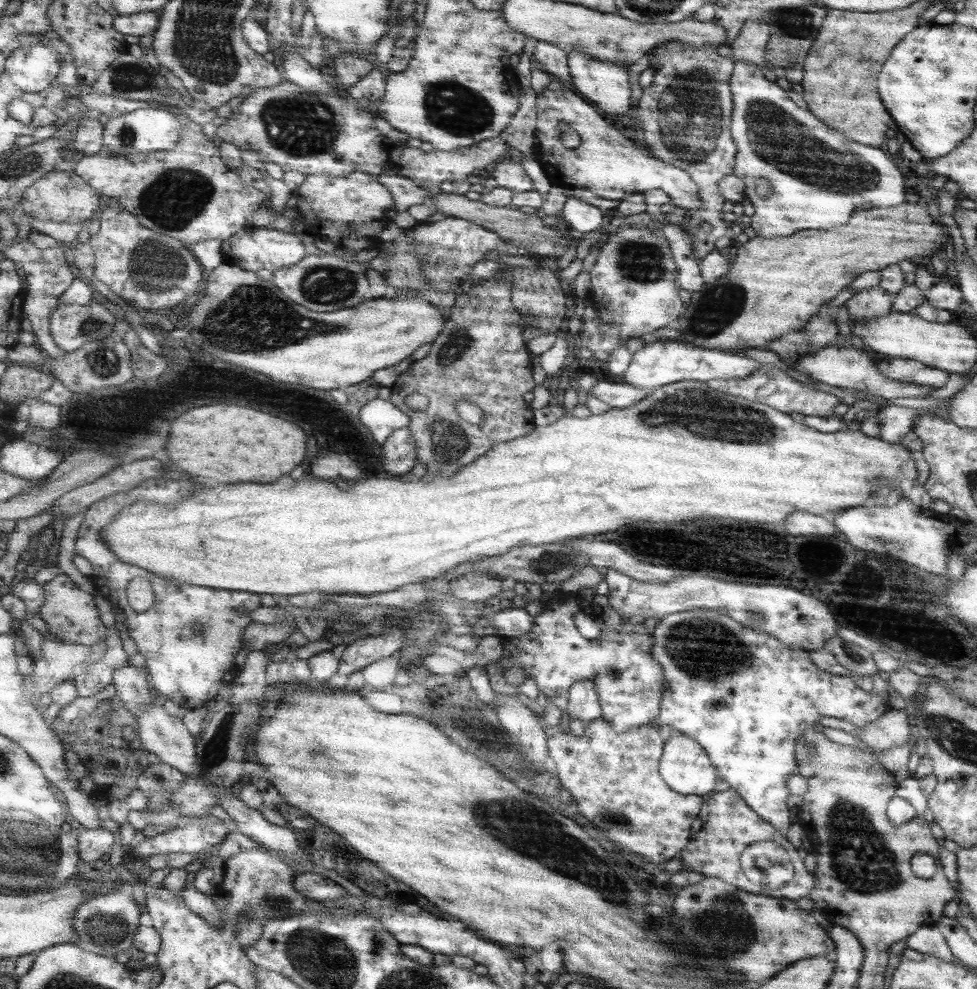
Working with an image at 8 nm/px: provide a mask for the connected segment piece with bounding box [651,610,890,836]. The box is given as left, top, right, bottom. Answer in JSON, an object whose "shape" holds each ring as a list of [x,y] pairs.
{"shape":[[[686,610],[675,612],[661,617],[655,625],[652,634],[651,656],[662,668],[664,680],[663,693],[659,703],[659,712],[656,716],[656,724],[661,726],[671,726],[672,729],[685,734],[687,738],[694,740],[708,756],[710,763],[714,766],[718,774],[718,780],[727,782],[729,789],[734,790],[751,810],[767,824],[770,824],[777,832],[783,836],[789,828],[789,809],[785,805],[788,795],[786,780],[790,774],[796,773],[796,760],[794,757],[793,740],[811,724],[818,722],[821,717],[838,718],[852,724],[854,728],[860,729],[866,724],[873,722],[882,712],[889,709],[887,700],[883,700],[877,695],[868,694],[855,686],[854,682],[847,676],[827,674],[812,665],[808,657],[808,651],[798,646],[785,646],[770,634],[763,631],[751,630],[750,627],[741,626],[731,620],[727,615],[715,612],[714,610]]]}

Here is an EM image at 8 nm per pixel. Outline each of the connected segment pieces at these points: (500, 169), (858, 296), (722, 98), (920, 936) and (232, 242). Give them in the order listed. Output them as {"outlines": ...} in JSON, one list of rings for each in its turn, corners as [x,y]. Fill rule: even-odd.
{"outlines":[[[[515,157],[510,160],[503,159],[493,164],[488,170],[497,188],[505,188],[513,193],[525,192],[532,188],[531,180],[523,172]]],[[[878,285],[853,293],[844,302],[849,322],[853,318],[868,320],[889,314],[892,309],[890,300],[890,296]]],[[[664,42],[655,46],[649,55],[649,60],[657,63],[655,74],[651,76],[651,84],[642,89],[641,98],[637,105],[637,118],[641,122],[645,146],[656,159],[679,167],[684,170],[695,183],[699,197],[699,208],[695,212],[686,212],[681,226],[688,236],[692,257],[699,262],[709,252],[715,250],[713,244],[717,238],[725,234],[728,223],[722,219],[722,205],[725,199],[717,190],[717,181],[722,176],[732,174],[735,147],[729,130],[729,116],[732,111],[732,96],[728,80],[734,62],[729,58],[719,56],[715,48],[683,46],[678,42]],[[701,222],[707,222],[711,229],[706,232],[699,228]]],[[[933,925],[919,927],[910,937],[910,947],[915,952],[923,955],[939,958],[939,961],[950,962],[954,965],[961,965],[948,950],[943,935]]],[[[265,227],[241,229],[234,237],[223,241],[222,251],[225,264],[240,266],[243,270],[255,273],[262,268],[275,272],[280,268],[293,266],[307,256],[305,244],[291,230],[283,232],[276,229],[265,229]]]]}

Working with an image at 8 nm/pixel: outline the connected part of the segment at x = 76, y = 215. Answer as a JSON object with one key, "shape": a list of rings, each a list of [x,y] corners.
{"shape":[[[74,170],[48,172],[27,188],[20,203],[26,215],[44,221],[61,220],[61,222],[83,223],[96,218],[103,210],[101,195]]]}

